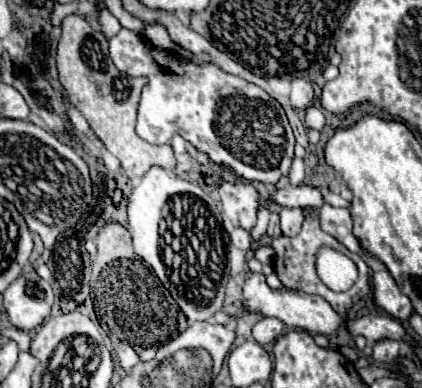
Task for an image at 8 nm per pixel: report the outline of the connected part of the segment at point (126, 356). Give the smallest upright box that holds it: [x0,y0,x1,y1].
[114,342,138,372]

